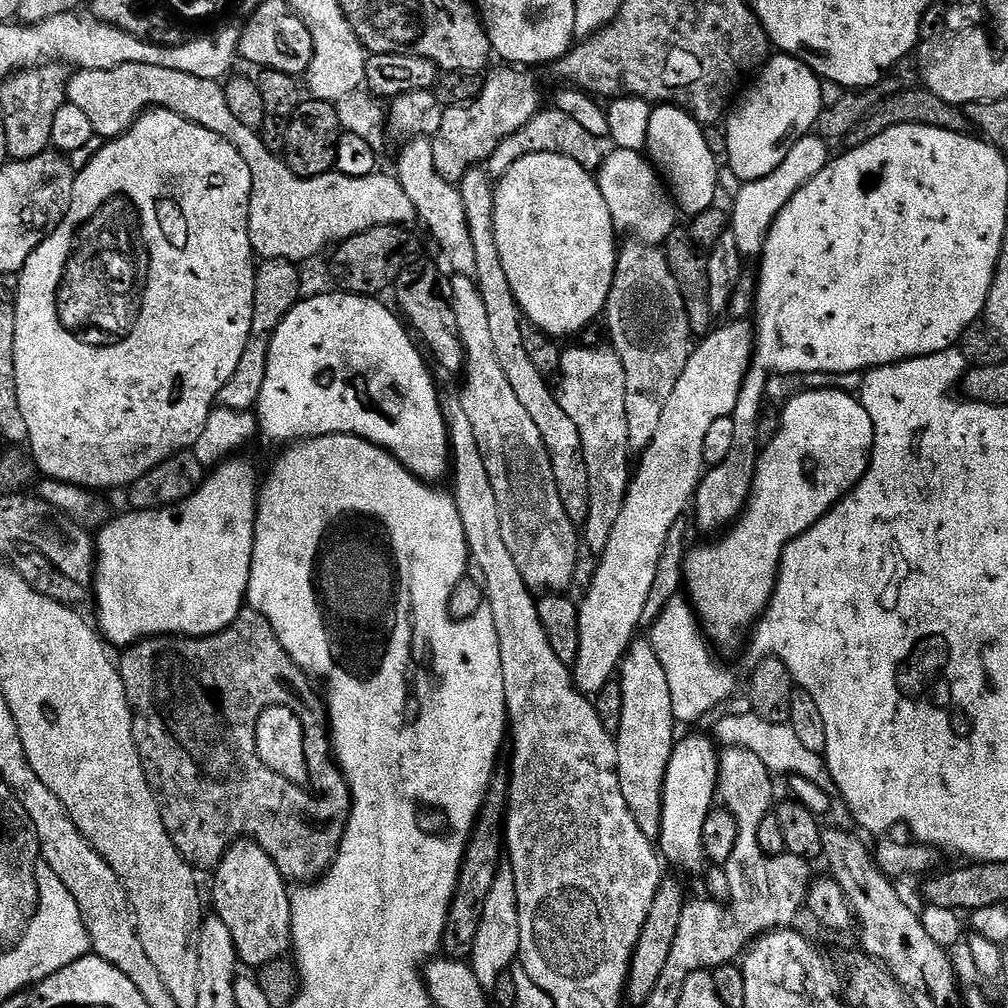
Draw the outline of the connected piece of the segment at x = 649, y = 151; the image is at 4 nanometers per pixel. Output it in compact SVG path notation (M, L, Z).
M661 104L653 107L648 113L648 143L646 145L646 155L652 162L653 168L660 173L660 179L670 189L677 209L686 214L685 217L691 218L710 210L717 203L716 191L721 191L720 182L721 165L718 157L710 154L710 146L706 146L704 128L686 110L682 110L673 104Z

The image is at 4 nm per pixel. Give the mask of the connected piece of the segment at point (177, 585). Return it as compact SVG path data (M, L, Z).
M228 458L217 464L205 475L190 498L177 504L169 504L167 508L146 508L128 510L125 516L117 515L99 529L96 541L96 578L94 581L94 601L96 600L96 616L100 619L98 631L109 645L117 644L120 650L147 640L149 636L213 636L223 628L228 628L240 617L246 604L248 583L250 582L250 566L254 554L254 534L256 533L256 501L258 499L258 476L256 468L240 458Z

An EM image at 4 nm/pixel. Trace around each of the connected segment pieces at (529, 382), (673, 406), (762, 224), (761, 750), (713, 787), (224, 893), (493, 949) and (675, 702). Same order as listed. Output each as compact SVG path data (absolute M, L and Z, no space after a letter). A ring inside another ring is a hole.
M483 167L472 168L460 179L458 187L462 194L462 204L466 206L470 242L474 245L474 279L480 287L486 314L490 314L494 354L498 354L498 362L506 373L518 402L522 402L522 407L526 414L530 414L534 426L538 426L542 442L546 442L550 466L554 470L554 482L558 486L558 498L562 498L562 510L566 510L566 518L570 518L572 524L583 526L590 514L590 474L586 471L586 458L582 454L582 434L578 434L578 426L574 426L570 414L562 410L550 380L542 376L538 366L534 366L534 358L526 354L522 339L522 326L526 323L524 313L514 298L514 290L510 290L510 278L506 278L506 269L503 268L502 258L498 254L498 238L494 238L494 181Z
M733 319L730 324L713 327L693 347L692 357L686 362L686 370L682 370L682 378L670 393L666 407L662 409L662 419L658 422L658 431L654 434L654 442L639 457L640 465L635 465L634 475L628 482L626 502L622 506L622 514L618 514L618 522L614 522L614 530L610 530L610 542L606 542L606 550L599 553L600 565L592 576L592 585L579 601L578 607L578 654L574 665L574 684L585 694L595 694L602 690L617 675L618 669L632 647L637 635L636 627L644 620L646 602L657 591L656 579L660 576L660 559L664 556L664 547L672 536L672 527L680 520L684 511L696 499L696 488L700 478L706 471L702 442L710 430L710 425L718 422L718 418L732 415L734 406L740 401L741 392L745 391L744 379L748 376L748 367L754 364L754 328L747 319Z
M804 136L798 142L794 142L790 154L782 158L782 166L778 166L774 174L766 174L766 178L741 183L740 192L731 201L732 208L730 207L730 230L738 242L741 256L756 258L763 253L770 226L778 218L782 206L786 206L786 202L790 202L790 198L794 198L794 194L798 194L798 190L802 190L802 186L806 186L810 178L814 178L825 168L830 159L828 148L829 141L823 136Z
M751 710L736 712L733 716L724 716L717 722L714 740L717 745L724 748L750 750L750 754L754 754L759 758L768 767L769 772L773 774L781 772L785 778L793 776L806 778L806 782L814 782L814 786L826 790L829 796L836 798L840 795L838 786L830 774L828 764L824 761L823 755L807 748L799 740L798 734L794 734L794 730L789 723L766 722L766 718L757 716Z
M704 736L677 739L670 754L670 766L666 766L658 852L667 863L669 860L684 872L703 873L706 868L702 826L706 826L706 818L717 803L720 778L720 752L709 737L708 740Z
M251 838L235 840L226 850L214 869L216 877L212 880L212 904L214 914L230 929L230 938L234 938L236 955L241 965L249 964L252 970L258 970L271 960L279 960L289 951L292 943L292 897L289 881L285 880L278 866Z
M504 862L497 870L494 886L486 897L486 911L482 913L482 926L478 926L478 938L474 938L470 963L478 982L482 982L485 990L490 990L496 984L497 978L517 963L519 955L518 886L514 886L512 865Z
M683 595L680 596L673 600L665 599L658 618L651 621L650 643L654 646L654 654L658 654L658 662L662 662L662 670L666 670L674 718L683 725L702 719L707 712L726 703L736 688L736 676L726 665L716 661L717 653L710 647L710 641L704 635L691 603Z

